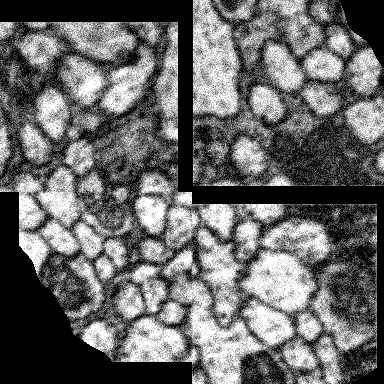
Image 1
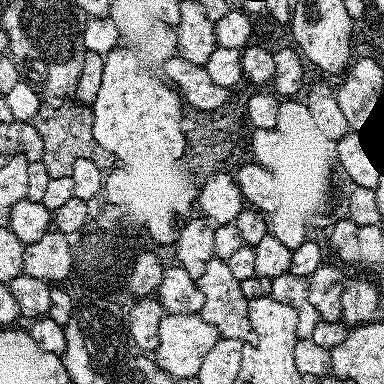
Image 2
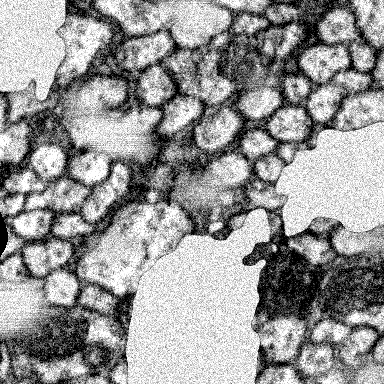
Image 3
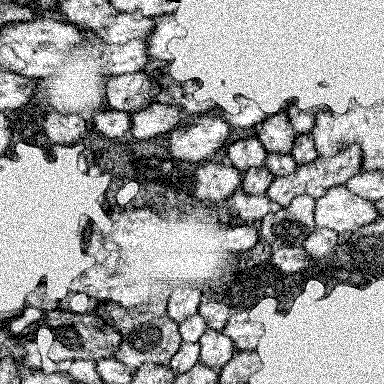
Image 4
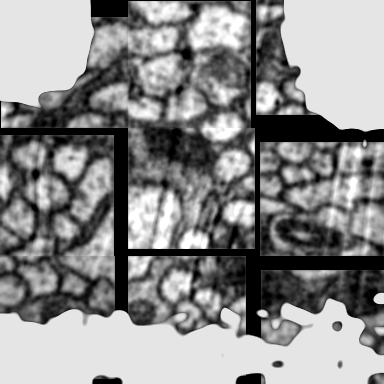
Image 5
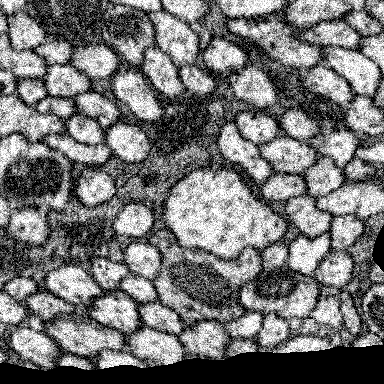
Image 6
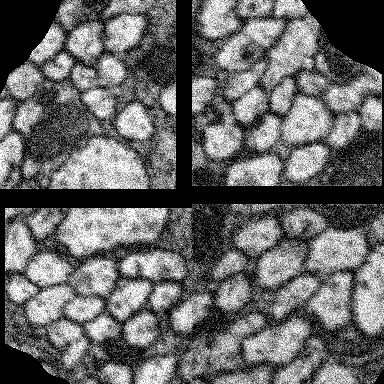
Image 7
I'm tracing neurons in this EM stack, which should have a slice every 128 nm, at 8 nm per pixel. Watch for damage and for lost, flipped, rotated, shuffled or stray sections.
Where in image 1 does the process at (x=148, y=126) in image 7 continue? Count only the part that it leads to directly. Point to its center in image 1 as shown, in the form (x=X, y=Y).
(x=267, y=103)

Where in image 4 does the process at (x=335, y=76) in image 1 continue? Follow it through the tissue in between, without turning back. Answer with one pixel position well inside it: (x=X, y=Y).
(x=194, y=328)

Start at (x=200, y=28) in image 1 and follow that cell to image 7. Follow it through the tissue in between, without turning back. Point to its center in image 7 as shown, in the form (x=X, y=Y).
(x=106, y=178)

